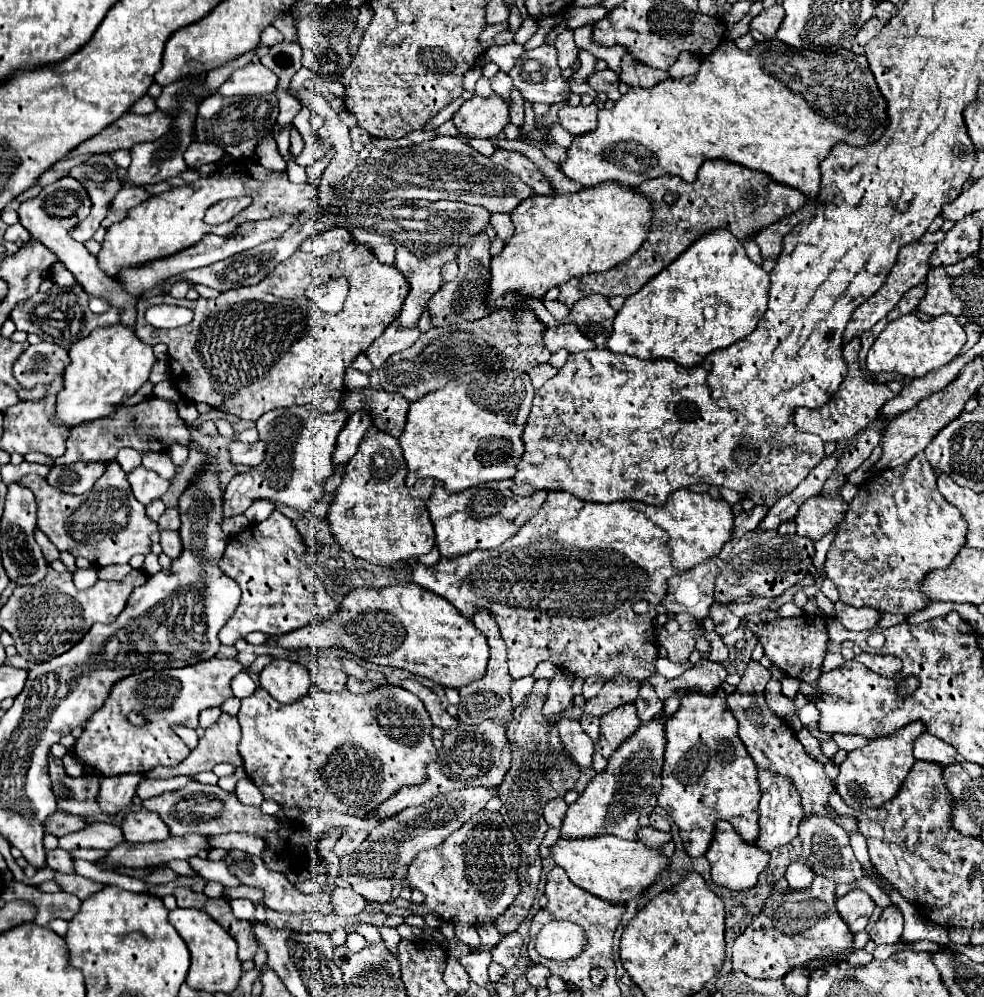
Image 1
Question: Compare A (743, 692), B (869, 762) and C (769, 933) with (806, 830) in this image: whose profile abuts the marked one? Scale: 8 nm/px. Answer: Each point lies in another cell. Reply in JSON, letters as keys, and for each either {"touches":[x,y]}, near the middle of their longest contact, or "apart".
{"A":{"touches":[819,814]},"B":"apart","C":{"touches":[827,878]}}

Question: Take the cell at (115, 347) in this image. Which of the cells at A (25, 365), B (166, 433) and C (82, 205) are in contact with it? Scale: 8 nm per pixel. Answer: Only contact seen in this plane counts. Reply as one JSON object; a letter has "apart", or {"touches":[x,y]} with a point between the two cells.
{"A":{"touches":[67,364]},"B":{"touches":[87,423]},"C":{"touches":[126,326]}}

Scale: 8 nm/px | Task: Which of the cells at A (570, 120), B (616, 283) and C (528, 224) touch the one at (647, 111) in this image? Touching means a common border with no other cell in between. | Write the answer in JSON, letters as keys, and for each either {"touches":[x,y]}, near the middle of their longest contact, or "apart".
{"A":{"touches":[595,128]},"B":{"touches":[730,162]},"C":{"touches":[612,181]}}

